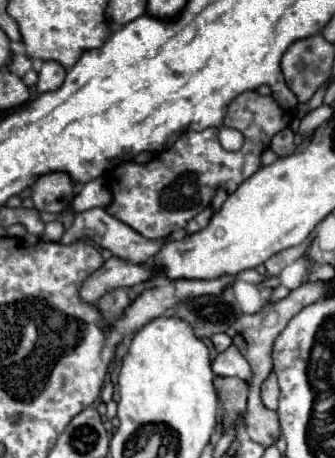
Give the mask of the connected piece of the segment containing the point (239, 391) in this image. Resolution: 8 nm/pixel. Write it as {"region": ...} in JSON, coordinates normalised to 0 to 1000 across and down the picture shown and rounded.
{"region":[[[645,819],[639,845],[645,845],[657,893],[663,893],[663,906],[651,915],[663,945],[675,945],[681,937],[704,937],[710,945],[716,932],[728,928],[734,880],[740,880],[740,836],[710,823]]]}

